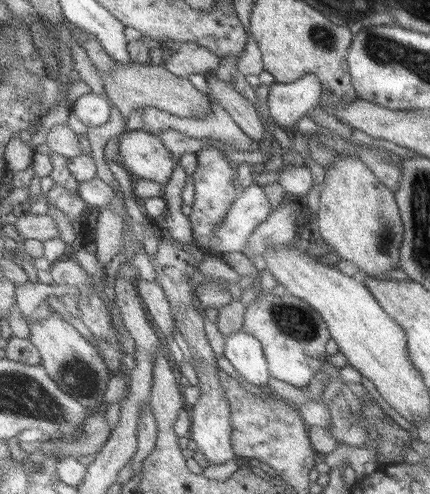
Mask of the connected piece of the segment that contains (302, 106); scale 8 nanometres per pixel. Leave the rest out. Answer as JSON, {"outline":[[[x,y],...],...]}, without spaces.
{"outline":[[[315,74],[305,75],[289,84],[275,83],[270,86],[268,99],[263,108],[280,128],[291,128],[300,118],[310,116],[312,109],[319,106],[321,96],[325,94]]]}

